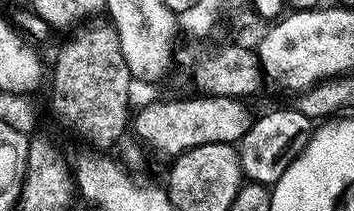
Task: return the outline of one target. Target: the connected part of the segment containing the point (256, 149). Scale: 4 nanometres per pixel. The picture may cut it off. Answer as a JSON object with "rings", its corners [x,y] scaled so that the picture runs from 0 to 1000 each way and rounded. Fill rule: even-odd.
{"rings":[[[831,502],[788,507],[720,555],[701,621],[669,673],[675,801],[689,853],[771,877],[856,720],[884,635],[884,569]]]}

